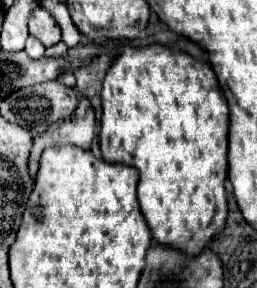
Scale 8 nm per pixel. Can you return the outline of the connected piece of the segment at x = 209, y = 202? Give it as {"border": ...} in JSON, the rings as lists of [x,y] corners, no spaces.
{"border":[[[127,43],[107,69],[101,89],[101,105],[101,153],[109,163],[125,163],[139,171],[141,181],[137,185],[137,199],[153,239],[187,255],[197,255],[205,249],[205,243],[223,229],[227,219],[223,181],[227,177],[229,107],[211,65],[161,43],[137,49]]]}

